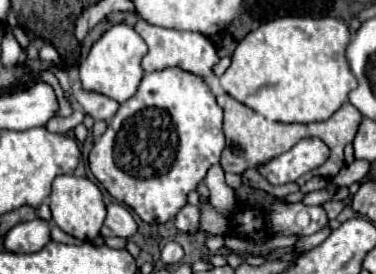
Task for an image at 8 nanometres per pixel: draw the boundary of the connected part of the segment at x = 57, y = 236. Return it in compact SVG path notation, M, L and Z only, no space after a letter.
M55 224L51 225L51 240L64 243L64 244L69 244L69 245L80 245L83 242L74 238L73 236L63 232L58 226Z

